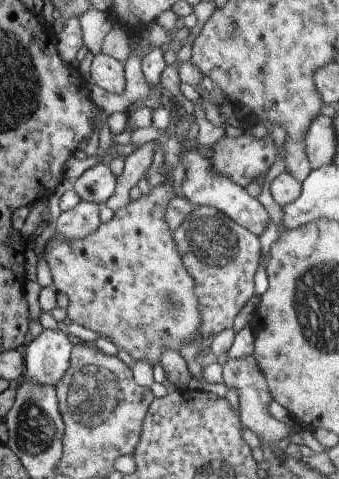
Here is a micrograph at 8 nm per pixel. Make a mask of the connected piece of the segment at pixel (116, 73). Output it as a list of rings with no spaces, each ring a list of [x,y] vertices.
[[[103,53],[94,55],[89,74],[91,82],[102,90],[113,95],[123,94],[126,74],[123,64],[115,58]]]

